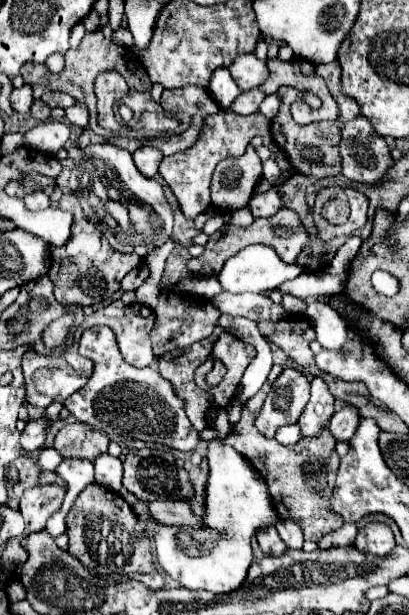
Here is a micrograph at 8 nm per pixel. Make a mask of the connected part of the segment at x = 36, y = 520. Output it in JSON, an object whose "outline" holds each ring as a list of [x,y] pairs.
{"outline":[[[56,484],[26,490],[20,500],[20,512],[28,524],[24,534],[44,530],[48,518],[62,506],[64,494],[66,494],[66,490]]]}

